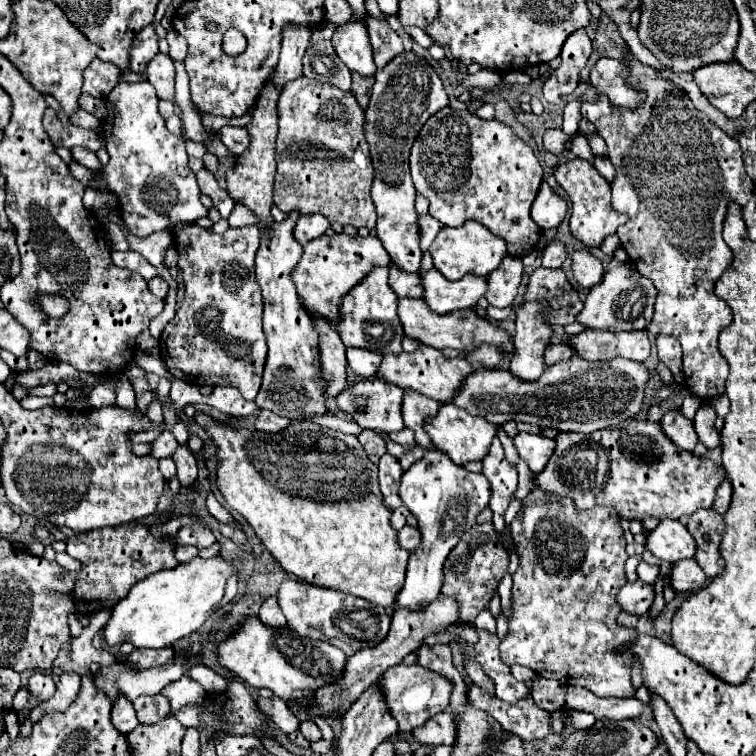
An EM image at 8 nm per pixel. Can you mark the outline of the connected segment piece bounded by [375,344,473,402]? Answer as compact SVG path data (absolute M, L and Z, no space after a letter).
M419 344L415 352L385 354L375 378L389 382L389 384L395 384L399 388L411 388L411 390L415 390L427 398L433 398L437 402L445 402L457 392L459 384L471 372L473 372L473 368L467 368L467 362L463 358L447 358L447 356L443 356L441 350Z

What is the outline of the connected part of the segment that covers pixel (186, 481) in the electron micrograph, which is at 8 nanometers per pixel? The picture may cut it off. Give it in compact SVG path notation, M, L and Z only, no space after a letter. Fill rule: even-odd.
M187 444L179 446L175 450L172 459L174 460L177 468L177 477L183 488L193 486L193 482L197 480L197 462L189 450Z

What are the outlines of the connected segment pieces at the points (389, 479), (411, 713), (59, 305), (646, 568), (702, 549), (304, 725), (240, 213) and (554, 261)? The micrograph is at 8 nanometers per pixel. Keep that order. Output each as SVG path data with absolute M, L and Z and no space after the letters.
M383 454L379 460L379 486L383 494L383 506L389 510L399 508L403 502L399 500L399 480L403 476L403 468L399 466L399 460L391 454Z
M397 664L381 676L381 688L389 704L391 714L399 722L399 732L411 732L417 726L423 726L437 712L447 710L451 696L451 682L437 672L421 668L419 664Z
M39 294L35 300L45 312L49 312L49 316L63 316L69 308L69 304L67 304L67 300L63 300L63 296L43 296L43 294Z
M641 560L639 566L637 566L637 576L639 576L639 580L653 586L657 582L657 578L659 578L659 566L651 566L651 564Z
M697 510L691 514L687 528L691 536L697 540L697 554L695 560L703 568L703 572L713 578L723 572L725 562L719 554L719 544L725 532L723 514L715 510Z
M301 720L299 732L301 732L309 742L311 742L311 740L321 740L321 730L319 730L317 724L313 724L311 720Z
M239 204L239 206L235 206L235 210L231 212L231 216L229 216L229 224L231 226L235 226L235 228L239 228L239 226L247 226L247 224L255 224L255 218Z
M549 242L543 250L543 262L541 266L543 268L561 268L561 264L565 262L567 258L567 250L565 250L565 244L561 242Z

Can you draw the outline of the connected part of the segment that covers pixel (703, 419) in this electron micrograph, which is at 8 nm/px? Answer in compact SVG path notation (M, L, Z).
M701 404L695 414L695 432L699 436L699 442L705 444L707 448L717 448L721 444L719 432L713 426L715 418L717 416L715 416L715 410L711 408L711 404Z

